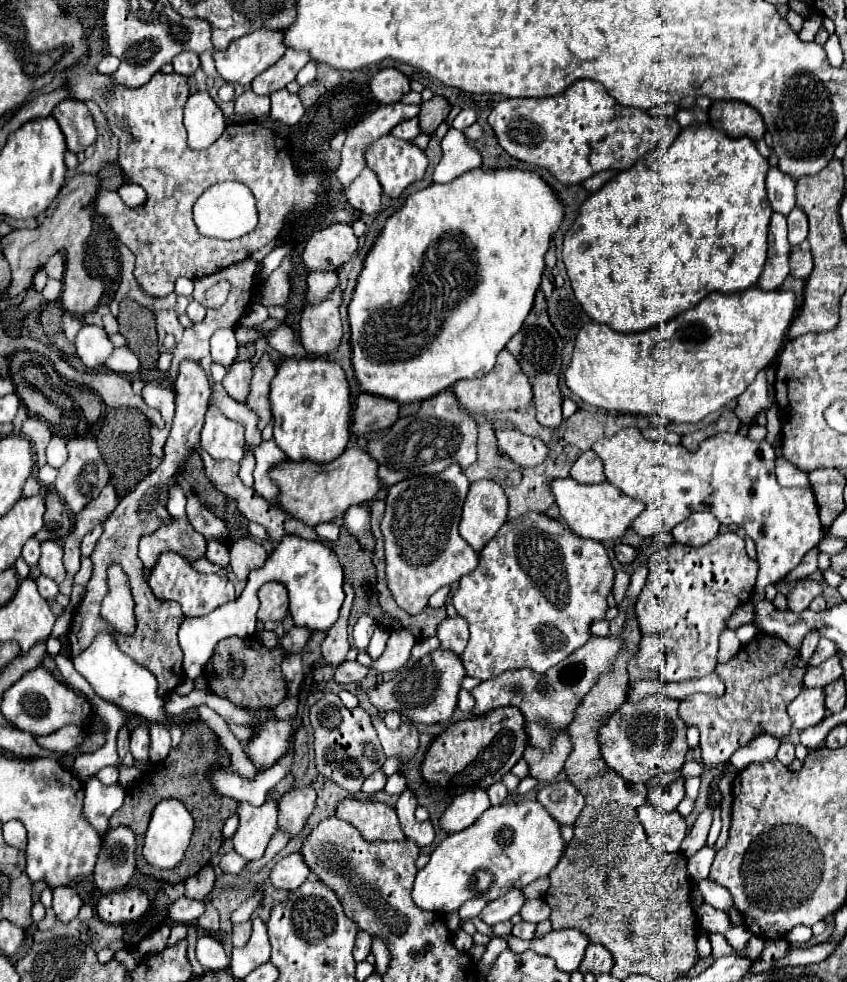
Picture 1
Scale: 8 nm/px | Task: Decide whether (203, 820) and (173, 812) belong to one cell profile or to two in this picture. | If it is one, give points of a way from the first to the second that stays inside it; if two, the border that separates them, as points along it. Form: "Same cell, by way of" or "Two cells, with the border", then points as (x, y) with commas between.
Two cells, with the border (172, 869), (184, 859), (186, 850), (191, 842), (194, 819), (190, 812), (188, 812), (188, 809), (178, 799), (158, 802), (152, 812), (146, 832)

